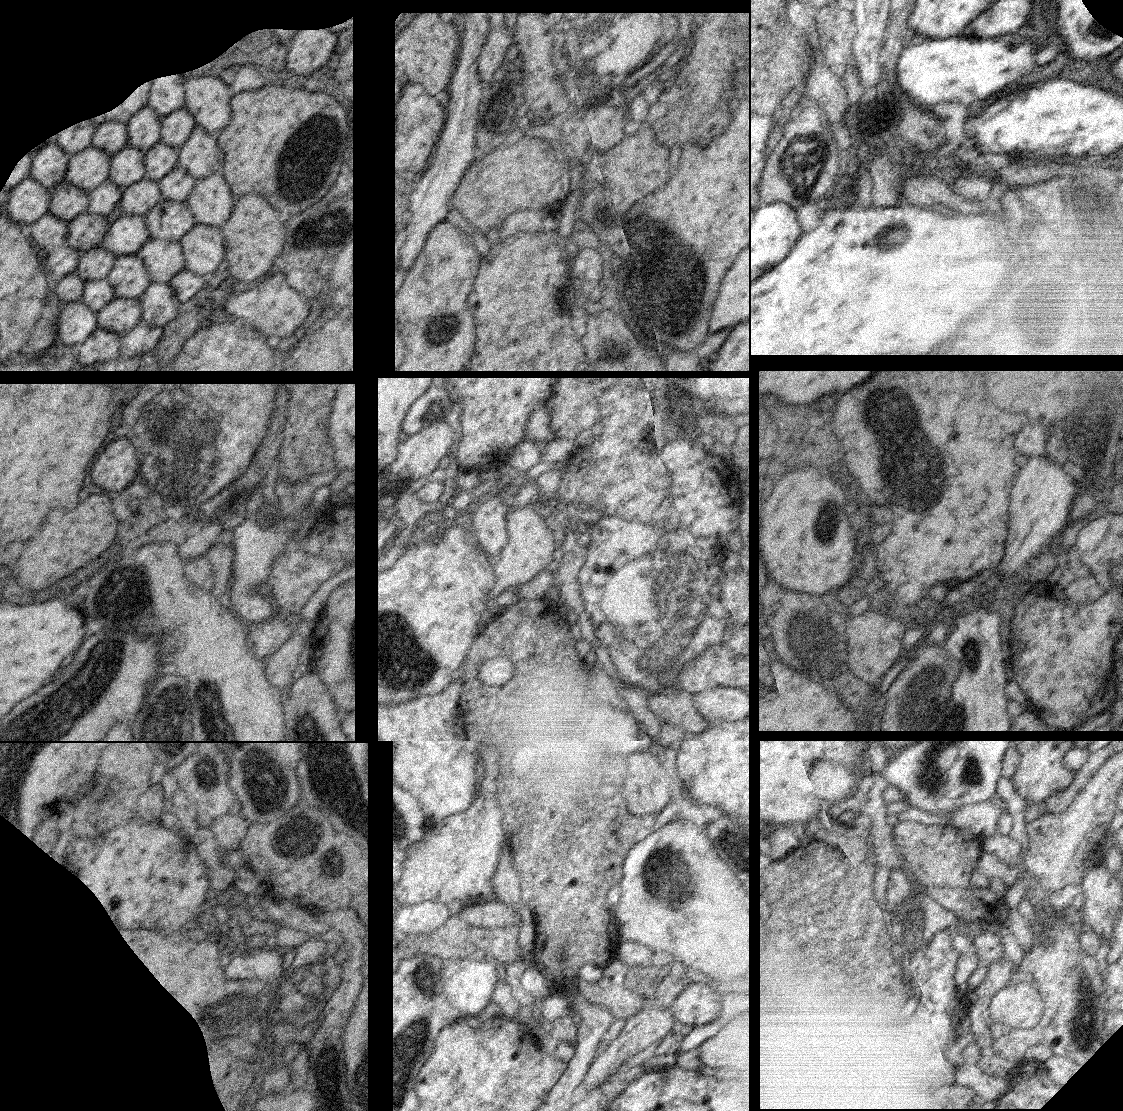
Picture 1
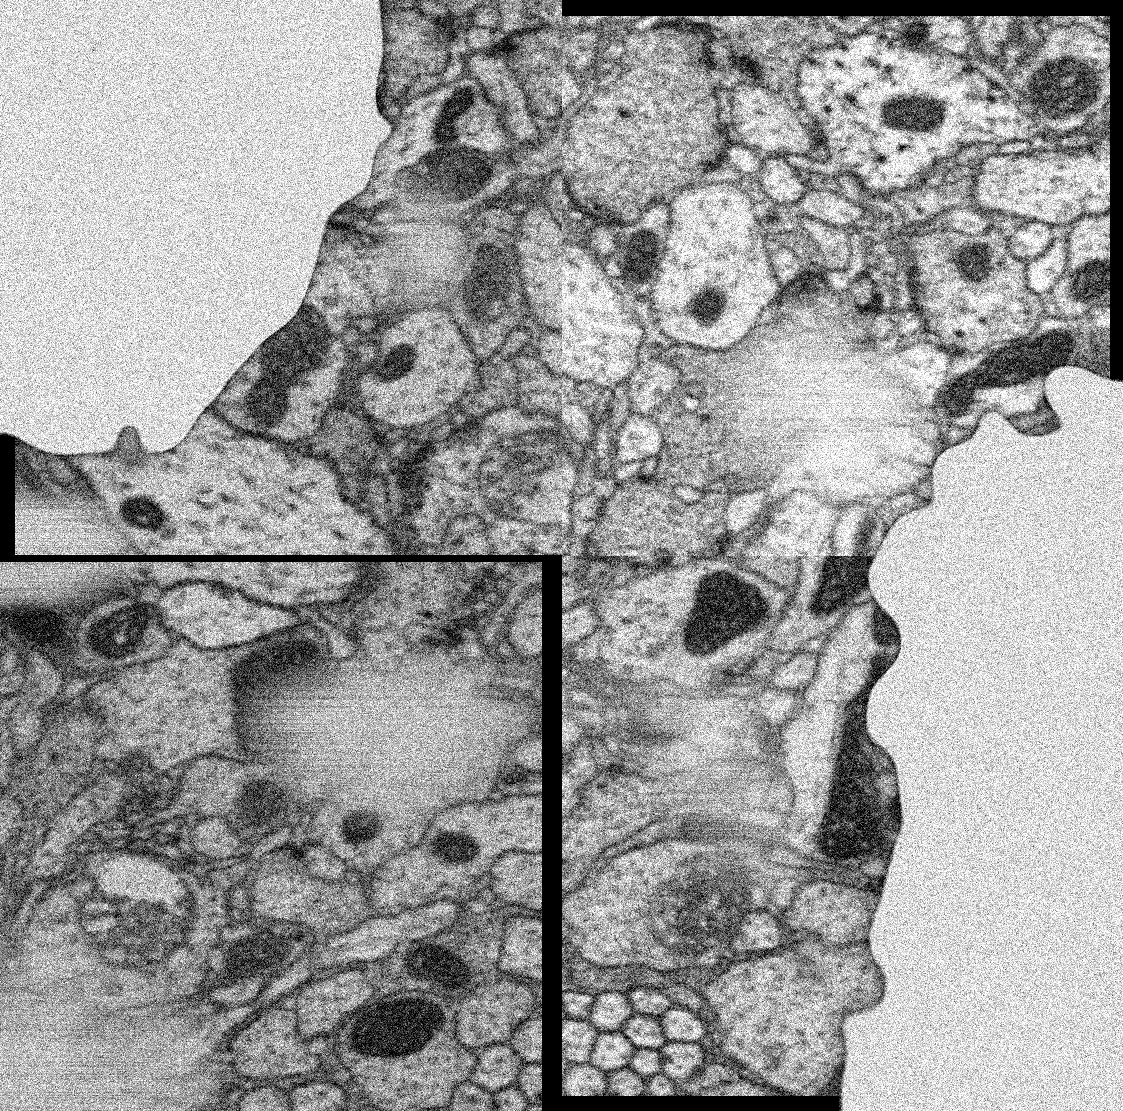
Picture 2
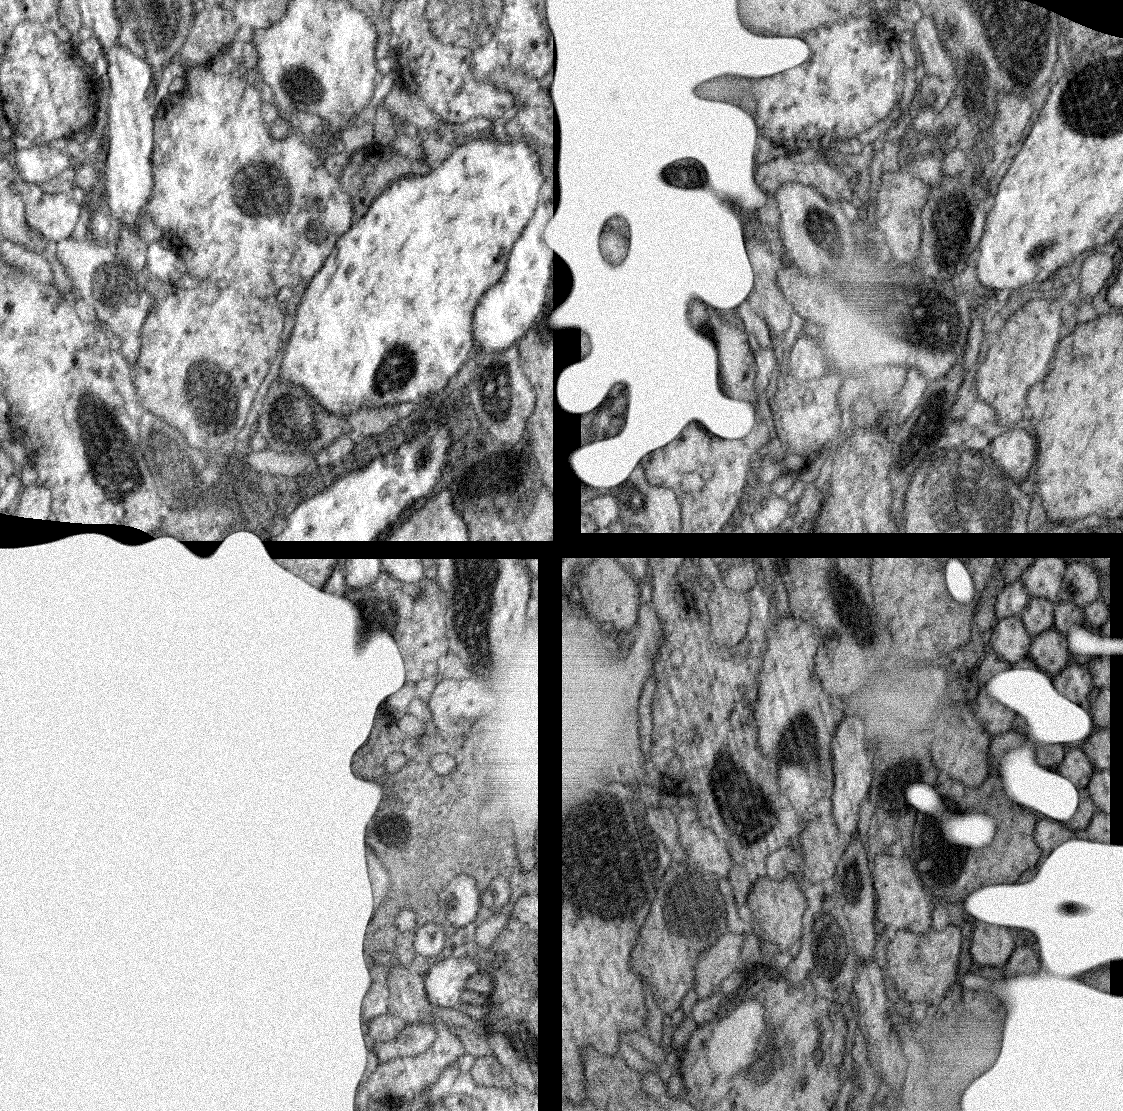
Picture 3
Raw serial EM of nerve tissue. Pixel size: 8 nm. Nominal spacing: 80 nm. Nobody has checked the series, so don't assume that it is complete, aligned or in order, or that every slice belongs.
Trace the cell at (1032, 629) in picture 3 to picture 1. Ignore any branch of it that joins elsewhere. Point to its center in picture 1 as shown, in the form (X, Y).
(121, 315)

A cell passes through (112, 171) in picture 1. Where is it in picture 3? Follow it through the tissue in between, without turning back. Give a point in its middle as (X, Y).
(1102, 748)

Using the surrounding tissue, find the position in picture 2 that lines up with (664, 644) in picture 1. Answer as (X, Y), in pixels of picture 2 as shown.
(558, 442)

